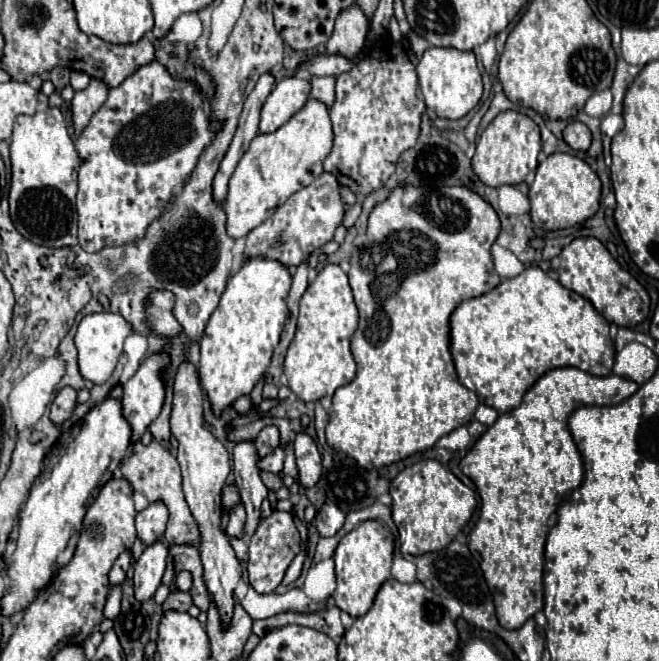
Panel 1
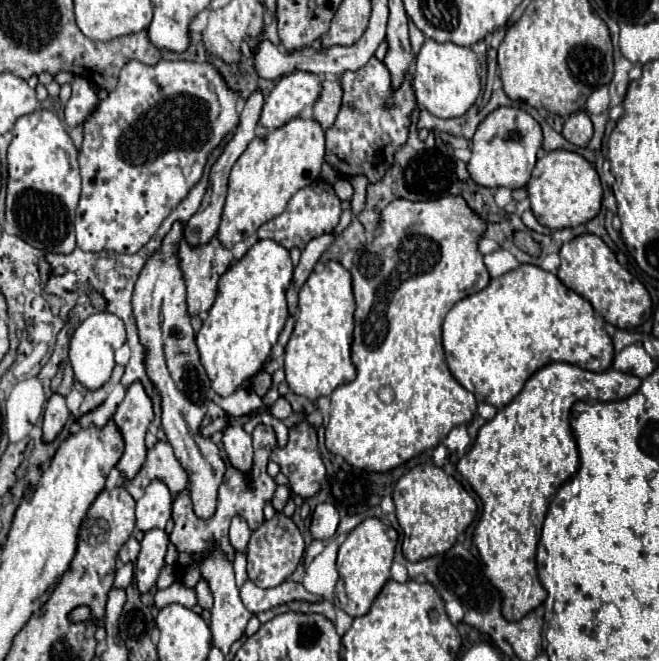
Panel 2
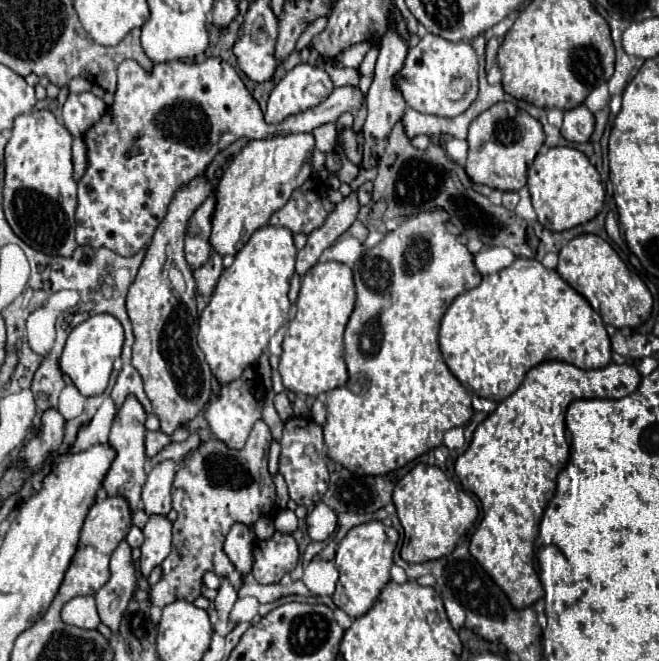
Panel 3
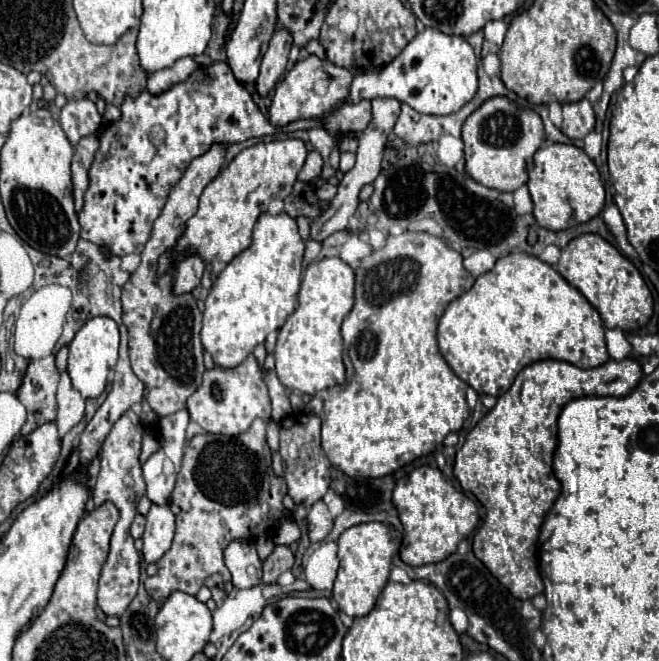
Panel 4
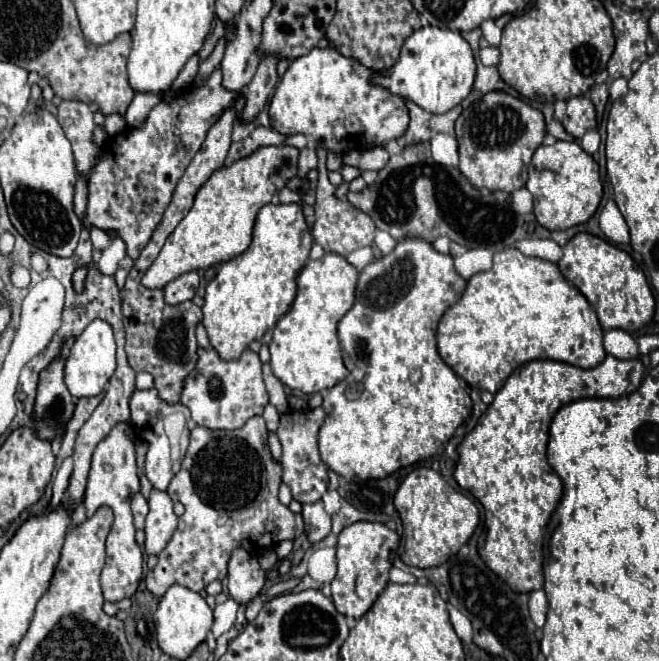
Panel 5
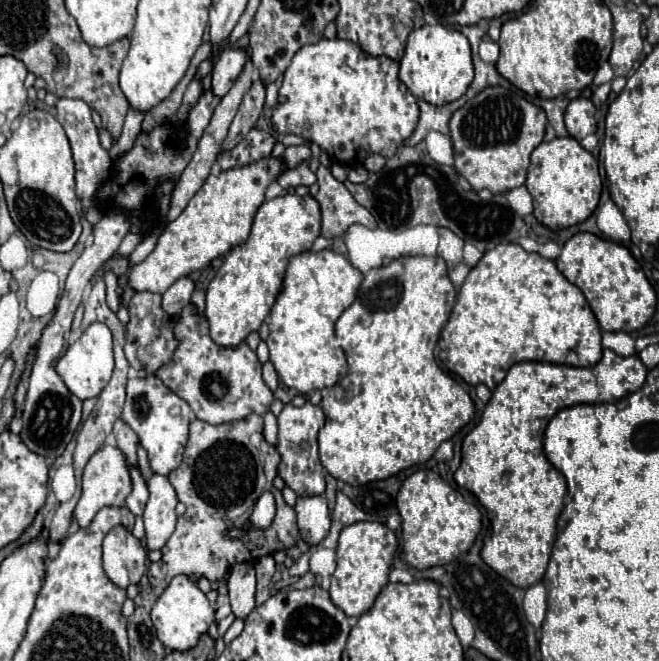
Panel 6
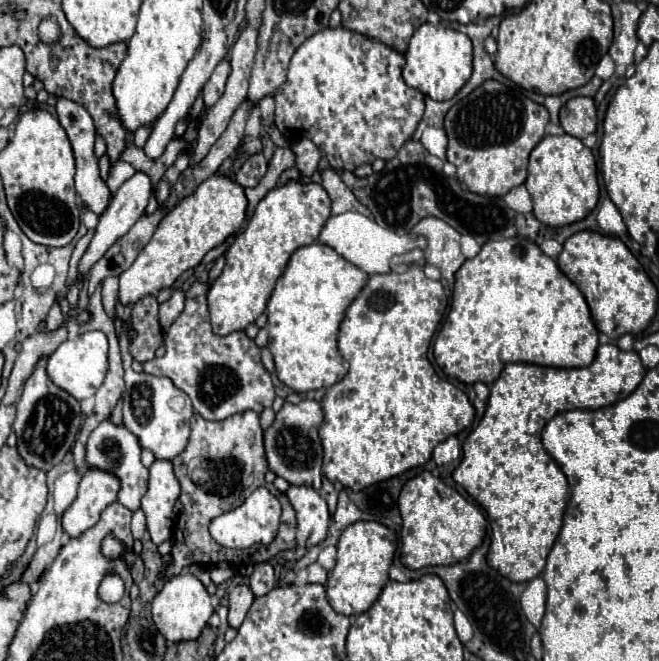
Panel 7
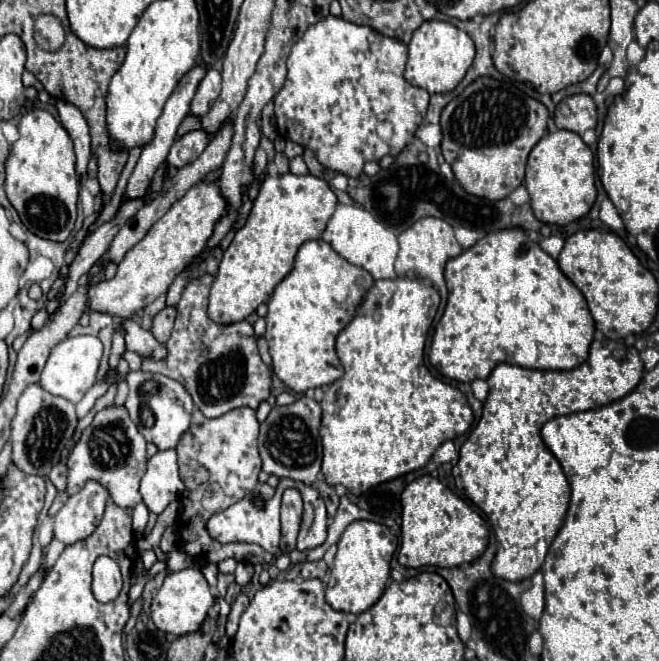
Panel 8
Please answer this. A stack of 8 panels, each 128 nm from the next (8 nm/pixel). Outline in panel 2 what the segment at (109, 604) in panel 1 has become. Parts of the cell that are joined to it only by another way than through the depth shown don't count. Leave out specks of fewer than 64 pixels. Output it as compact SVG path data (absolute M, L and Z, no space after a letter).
M129 562L121 565L115 574L113 585L126 589L134 580L134 564Z

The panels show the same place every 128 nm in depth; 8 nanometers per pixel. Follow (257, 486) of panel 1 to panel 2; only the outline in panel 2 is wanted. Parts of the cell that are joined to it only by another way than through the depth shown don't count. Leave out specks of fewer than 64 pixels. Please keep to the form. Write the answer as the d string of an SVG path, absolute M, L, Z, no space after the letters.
M230 416L230 428L224 430L224 450L228 454L230 464L240 470L242 474L246 474L248 478L252 478L252 458L254 458L254 450L252 450L252 436L246 434L242 430L242 424L248 420L250 416L240 416L234 418Z

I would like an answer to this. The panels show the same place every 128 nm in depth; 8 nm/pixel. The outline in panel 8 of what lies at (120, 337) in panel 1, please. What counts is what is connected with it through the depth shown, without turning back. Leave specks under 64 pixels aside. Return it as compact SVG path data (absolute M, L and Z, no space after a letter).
M76 336L76 338L64 338L60 344L54 346L54 350L48 356L48 362L40 374L40 386L48 390L50 394L62 396L74 404L80 402L80 398L94 386L98 366L102 358L102 344L96 336Z

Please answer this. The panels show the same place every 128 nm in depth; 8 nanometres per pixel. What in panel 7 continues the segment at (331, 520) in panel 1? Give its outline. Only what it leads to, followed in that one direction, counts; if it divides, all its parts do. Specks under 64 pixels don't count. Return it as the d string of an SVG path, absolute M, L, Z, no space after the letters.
M290 486L286 496L296 510L298 544L306 548L320 544L326 538L330 522L326 500L316 490L306 486Z

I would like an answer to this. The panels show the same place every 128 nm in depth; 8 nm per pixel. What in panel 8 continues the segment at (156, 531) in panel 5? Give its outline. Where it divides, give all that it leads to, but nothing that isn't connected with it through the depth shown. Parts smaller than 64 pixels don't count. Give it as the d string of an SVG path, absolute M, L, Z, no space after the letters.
M174 450L156 452L148 460L148 470L140 484L142 502L148 506L150 512L162 514L166 506L178 498L180 490L184 490L184 484L178 476L176 452Z

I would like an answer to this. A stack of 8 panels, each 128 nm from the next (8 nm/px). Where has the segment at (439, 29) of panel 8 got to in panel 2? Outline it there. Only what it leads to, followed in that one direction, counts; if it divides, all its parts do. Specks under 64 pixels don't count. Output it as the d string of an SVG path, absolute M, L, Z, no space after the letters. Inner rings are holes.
M426 38L416 58L416 78L412 88L416 102L438 118L456 118L466 114L480 94L476 54L472 52L472 48L462 48L452 42L440 44ZM138 60L128 62L120 72L118 86L84 122L84 142L80 146L82 194L74 220L78 248L84 252L138 252L156 234L170 210L176 208L200 180L208 154L236 128L236 98L238 94L226 88L222 76L210 64L160 60L154 66L146 66Z

